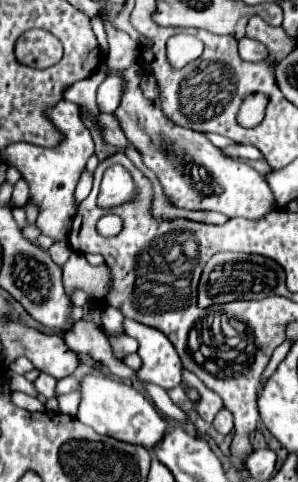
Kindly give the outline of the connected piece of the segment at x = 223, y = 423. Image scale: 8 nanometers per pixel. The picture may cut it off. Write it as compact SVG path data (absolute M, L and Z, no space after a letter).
M221 409L213 421L215 429L221 433L221 435L229 435L233 431L233 417L231 417L231 411L229 409Z

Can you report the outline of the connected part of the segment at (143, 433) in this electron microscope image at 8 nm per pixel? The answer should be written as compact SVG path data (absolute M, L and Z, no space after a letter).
M101 373L87 375L81 381L81 405L77 411L77 419L101 435L111 435L113 439L121 439L123 443L139 445L145 449L153 449L155 445L159 445L169 427L167 419L141 391L111 377L103 377Z

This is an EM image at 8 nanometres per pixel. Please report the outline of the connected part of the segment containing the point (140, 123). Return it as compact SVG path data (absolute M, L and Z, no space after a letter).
M133 63L117 75L125 81L125 91L113 115L119 119L129 143L141 153L143 163L157 175L167 203L187 211L211 209L227 217L245 219L259 219L277 207L263 175L241 159L227 159L219 147L209 143L205 133L175 125L159 105L143 95L139 87L143 67L139 67L139 63Z

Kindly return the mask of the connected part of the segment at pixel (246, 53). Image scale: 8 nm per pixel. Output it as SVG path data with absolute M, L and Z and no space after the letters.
M249 37L239 41L239 55L245 61L265 61L269 57L269 51L259 45L259 41L253 41Z

